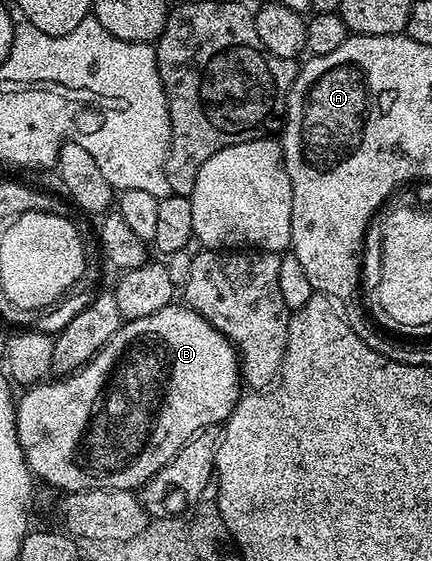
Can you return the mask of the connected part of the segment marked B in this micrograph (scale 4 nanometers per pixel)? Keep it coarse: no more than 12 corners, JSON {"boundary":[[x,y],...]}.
{"boundary":[[187,304],[29,386],[16,435],[61,491],[131,490],[242,397]]}

